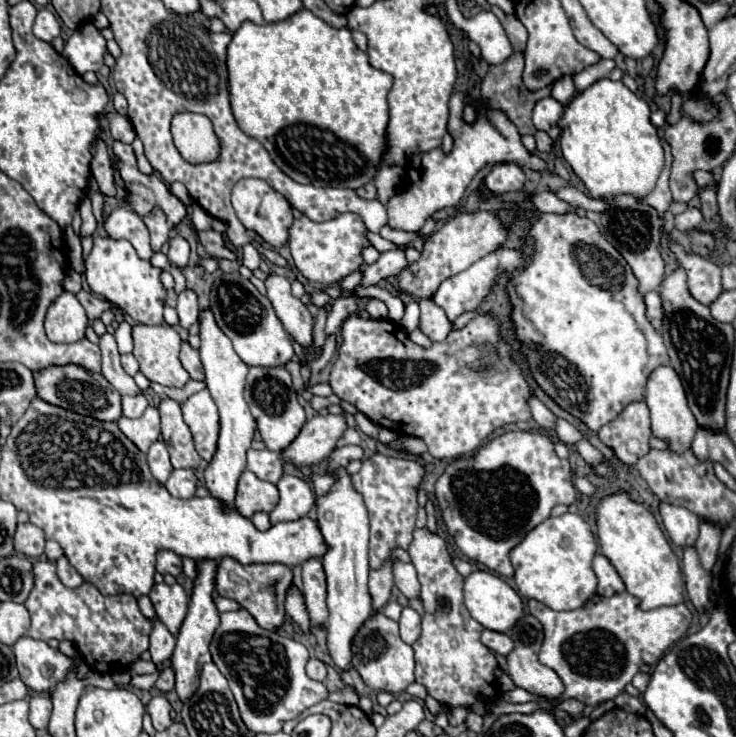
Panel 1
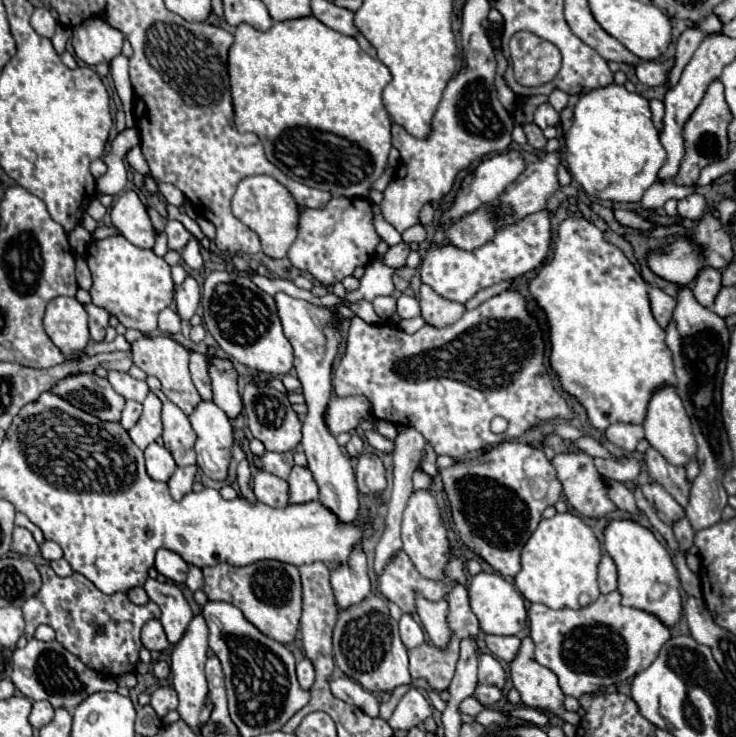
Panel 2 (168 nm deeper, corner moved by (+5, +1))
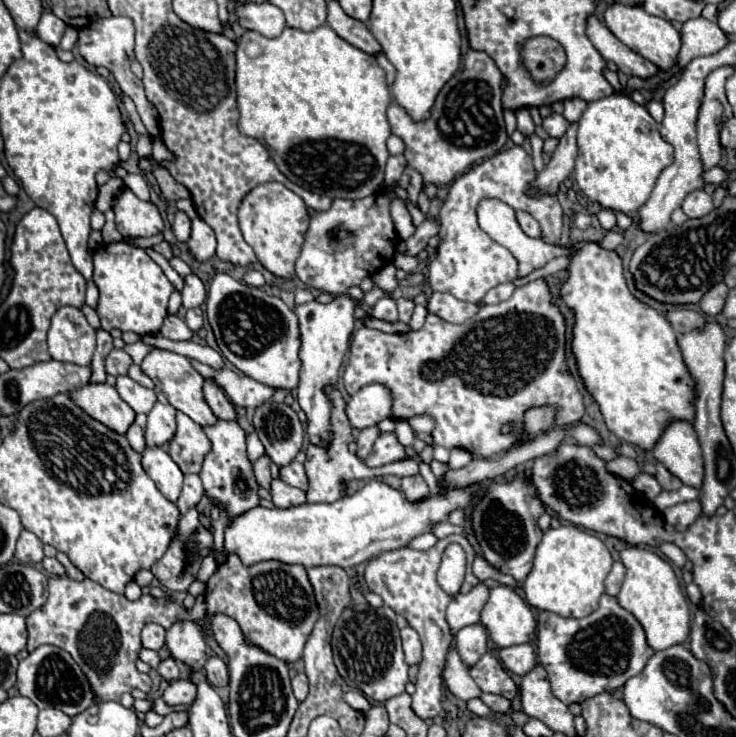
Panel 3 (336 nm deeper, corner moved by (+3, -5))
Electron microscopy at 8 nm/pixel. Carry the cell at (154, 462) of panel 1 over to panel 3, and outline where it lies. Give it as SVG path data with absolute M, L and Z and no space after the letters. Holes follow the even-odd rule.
M145 448L143 452L143 470L155 482L165 498L175 502L181 494L183 472L171 460L165 448Z

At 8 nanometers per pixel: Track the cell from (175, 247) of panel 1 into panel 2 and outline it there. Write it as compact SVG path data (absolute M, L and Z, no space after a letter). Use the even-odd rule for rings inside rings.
M169 220L167 222L167 226L165 226L165 232L167 232L167 236L169 236L169 248L171 250L181 250L187 242L189 242L189 238L191 238L191 232L179 222L179 220Z

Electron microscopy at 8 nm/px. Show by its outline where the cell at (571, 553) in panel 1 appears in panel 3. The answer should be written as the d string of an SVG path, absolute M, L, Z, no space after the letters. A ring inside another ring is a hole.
M573 524L549 528L535 550L533 570L523 582L525 598L537 610L555 612L565 618L583 618L597 610L599 598L605 592L603 580L611 564L613 560L607 546L595 534Z

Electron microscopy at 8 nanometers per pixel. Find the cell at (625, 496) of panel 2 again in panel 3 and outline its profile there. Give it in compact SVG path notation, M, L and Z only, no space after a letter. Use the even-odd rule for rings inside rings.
M665 542L665 544L659 544L659 548L661 548L661 552L677 566L677 568L683 568L685 566L685 562L687 562L687 556L675 546L675 544L669 544L669 542Z

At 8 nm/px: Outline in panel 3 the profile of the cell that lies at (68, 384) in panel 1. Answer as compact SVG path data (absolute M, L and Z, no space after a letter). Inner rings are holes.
M91 382L83 388L73 390L69 398L91 418L99 420L101 424L119 434L125 434L135 420L135 412L131 410L131 406L127 406L127 402L123 402L117 390L109 384Z

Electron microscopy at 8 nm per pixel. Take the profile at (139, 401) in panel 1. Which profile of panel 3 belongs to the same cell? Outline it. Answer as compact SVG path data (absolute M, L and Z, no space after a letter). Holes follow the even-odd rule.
M137 414L137 416L135 416L135 422L129 426L129 430L127 430L127 434L125 434L133 450L139 450L139 452L145 450L143 432L145 432L145 414Z

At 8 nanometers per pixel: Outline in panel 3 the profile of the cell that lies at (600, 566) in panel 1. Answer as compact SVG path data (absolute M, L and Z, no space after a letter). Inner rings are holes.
M615 562L613 568L611 568L611 572L605 578L605 592L609 596L617 596L619 588L623 584L623 576L625 576L625 566L621 562Z

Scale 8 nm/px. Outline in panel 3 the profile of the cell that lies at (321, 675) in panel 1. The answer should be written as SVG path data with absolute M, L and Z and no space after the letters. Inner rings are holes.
M299 672L299 674L291 680L291 684L293 684L295 698L297 698L299 702L303 702L303 700L307 698L307 694L309 694L309 680L307 680L305 672Z

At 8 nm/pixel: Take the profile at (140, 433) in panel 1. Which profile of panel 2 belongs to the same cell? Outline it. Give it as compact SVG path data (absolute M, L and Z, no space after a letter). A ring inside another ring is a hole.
M149 392L149 396L143 402L143 414L139 422L129 430L129 436L141 450L145 450L151 442L155 442L161 436L161 432L161 400L153 392Z

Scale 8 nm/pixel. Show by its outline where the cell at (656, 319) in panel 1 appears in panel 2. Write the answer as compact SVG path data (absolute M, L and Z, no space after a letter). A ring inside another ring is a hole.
M659 288L649 290L649 300L651 300L651 310L653 310L655 320L661 324L661 328L667 328L669 320L673 318L673 308L677 306L677 300L667 296Z

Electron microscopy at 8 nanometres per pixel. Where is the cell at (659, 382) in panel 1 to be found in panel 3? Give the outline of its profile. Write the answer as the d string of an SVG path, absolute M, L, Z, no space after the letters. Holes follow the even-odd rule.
M669 422L651 452L683 484L699 488L699 482L703 482L703 458L691 422Z

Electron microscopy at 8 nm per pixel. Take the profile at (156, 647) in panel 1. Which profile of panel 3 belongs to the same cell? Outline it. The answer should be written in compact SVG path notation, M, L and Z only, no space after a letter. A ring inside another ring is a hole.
M147 624L141 632L141 638L143 638L143 648L157 652L165 644L165 628L159 624Z

